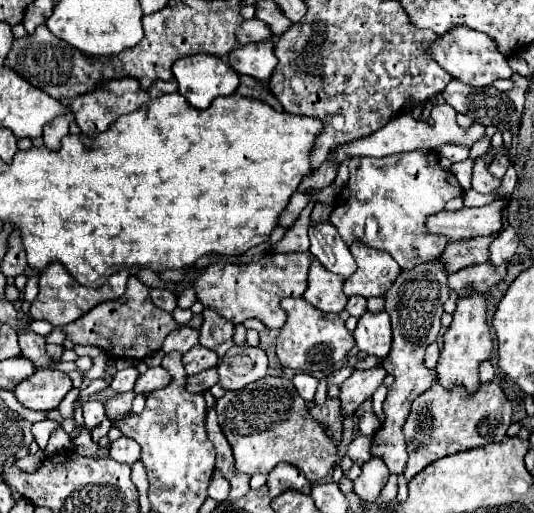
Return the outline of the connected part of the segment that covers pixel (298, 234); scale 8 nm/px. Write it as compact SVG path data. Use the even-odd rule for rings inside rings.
M310 202L305 208L303 208L303 212L301 212L301 216L299 216L299 220L295 222L295 226L285 234L285 238L283 240L279 240L275 246L273 246L273 250L275 252L305 252L305 250L309 250L309 236L307 236L307 228L309 228L309 214L311 214L315 202Z

